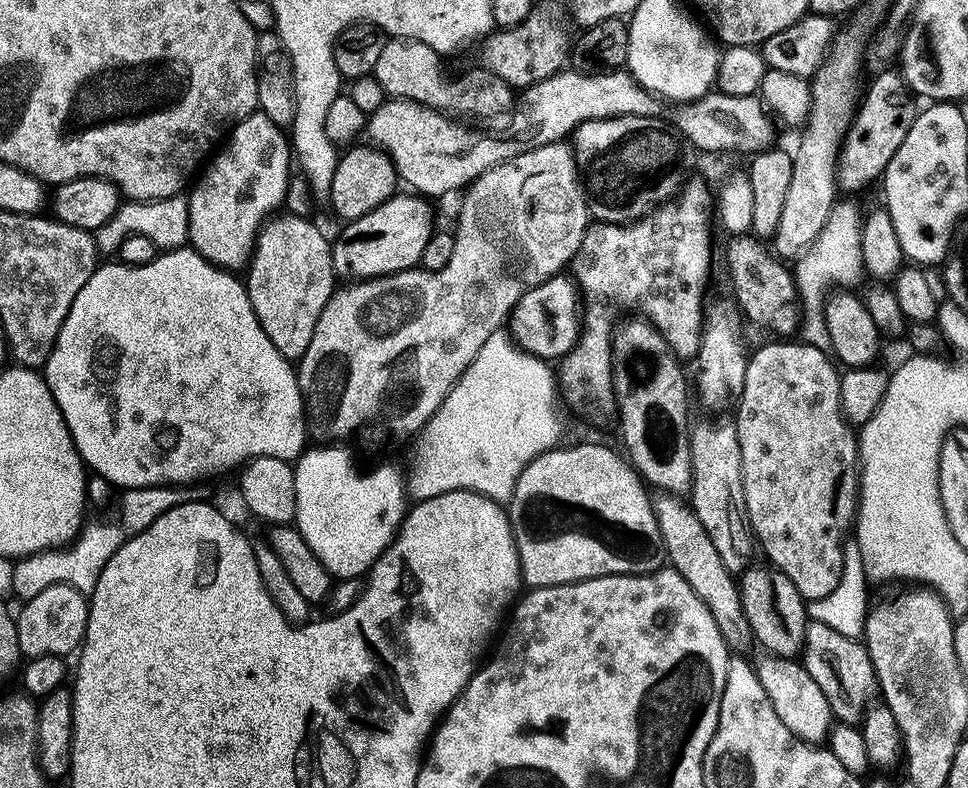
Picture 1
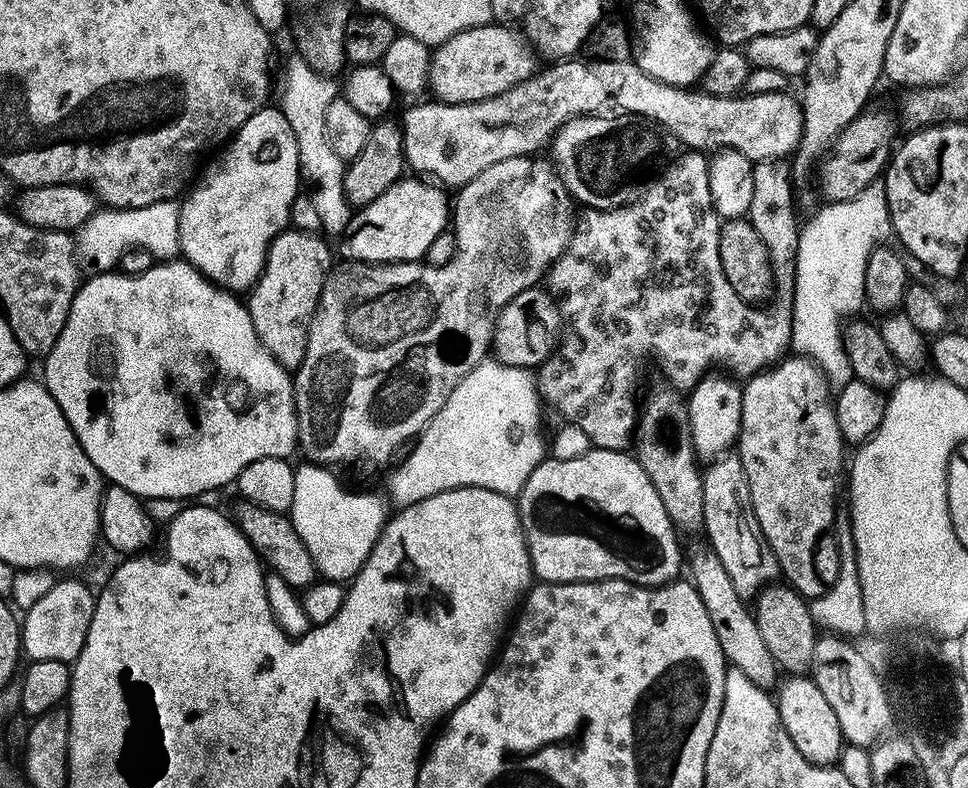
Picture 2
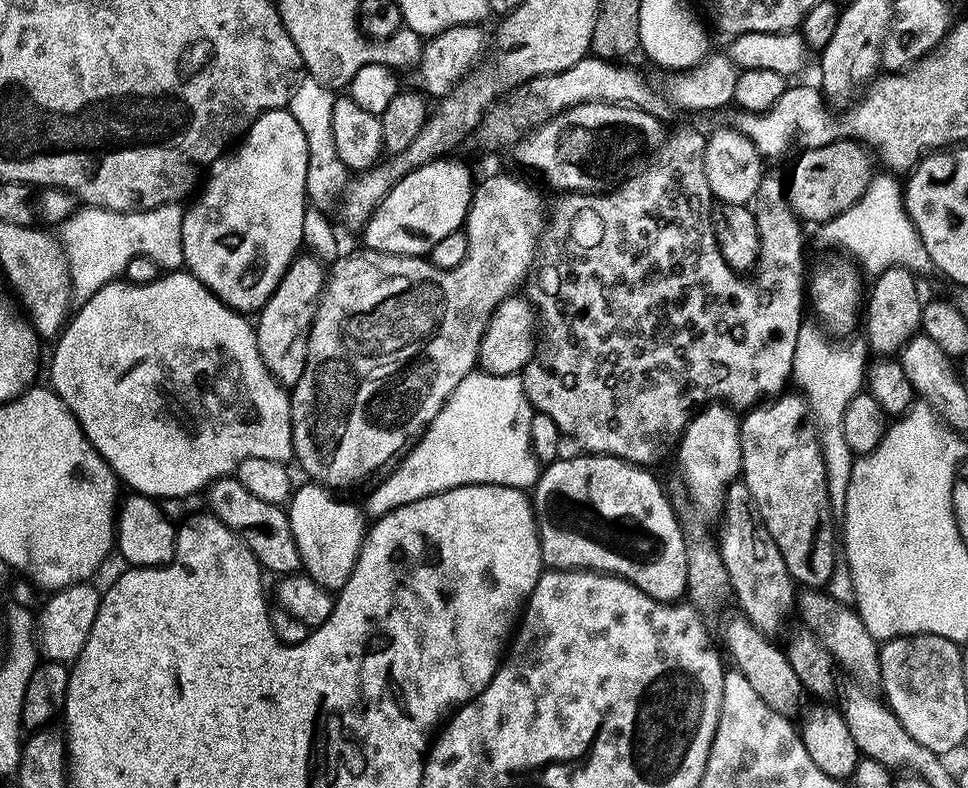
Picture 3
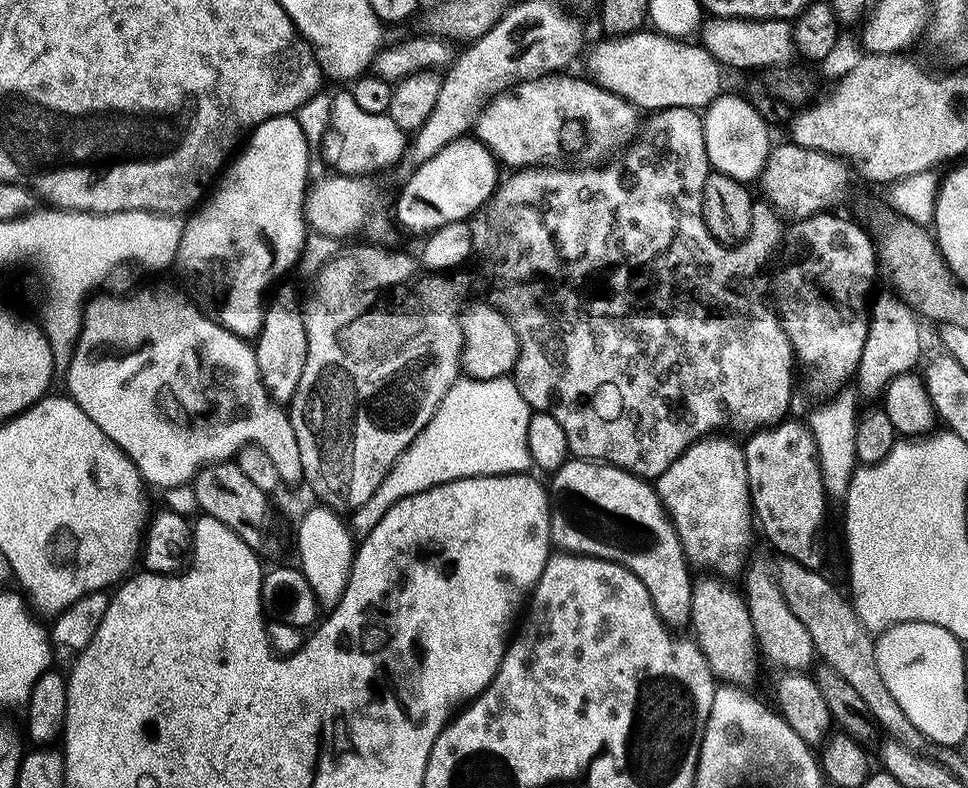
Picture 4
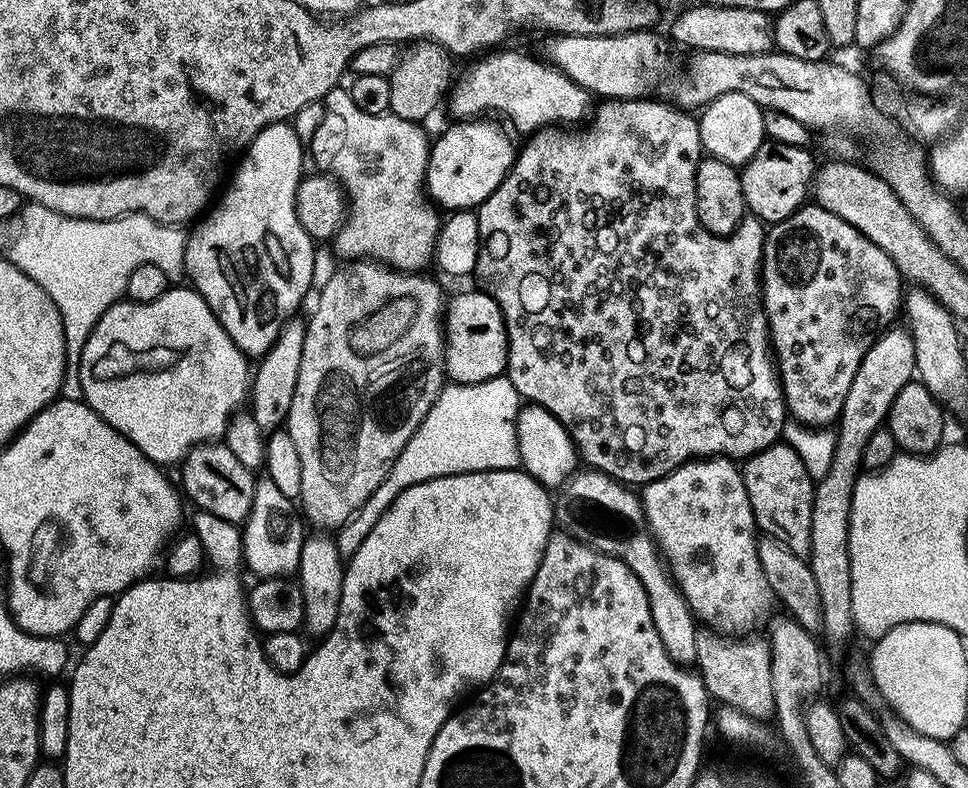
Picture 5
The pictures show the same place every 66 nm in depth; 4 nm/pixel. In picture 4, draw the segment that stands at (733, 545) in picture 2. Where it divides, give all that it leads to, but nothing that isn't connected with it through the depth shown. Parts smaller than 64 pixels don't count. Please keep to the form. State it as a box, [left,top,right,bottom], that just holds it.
[742,560,816,673]

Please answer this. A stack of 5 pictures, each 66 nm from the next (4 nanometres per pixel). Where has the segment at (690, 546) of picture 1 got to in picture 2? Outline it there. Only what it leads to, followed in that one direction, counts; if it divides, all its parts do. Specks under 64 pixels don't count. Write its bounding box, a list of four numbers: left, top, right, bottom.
[690,549,778,689]

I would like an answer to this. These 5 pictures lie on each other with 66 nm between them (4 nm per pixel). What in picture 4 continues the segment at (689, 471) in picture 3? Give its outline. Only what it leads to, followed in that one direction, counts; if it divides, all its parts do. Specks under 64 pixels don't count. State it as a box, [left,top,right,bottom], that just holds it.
[654,434,754,578]

